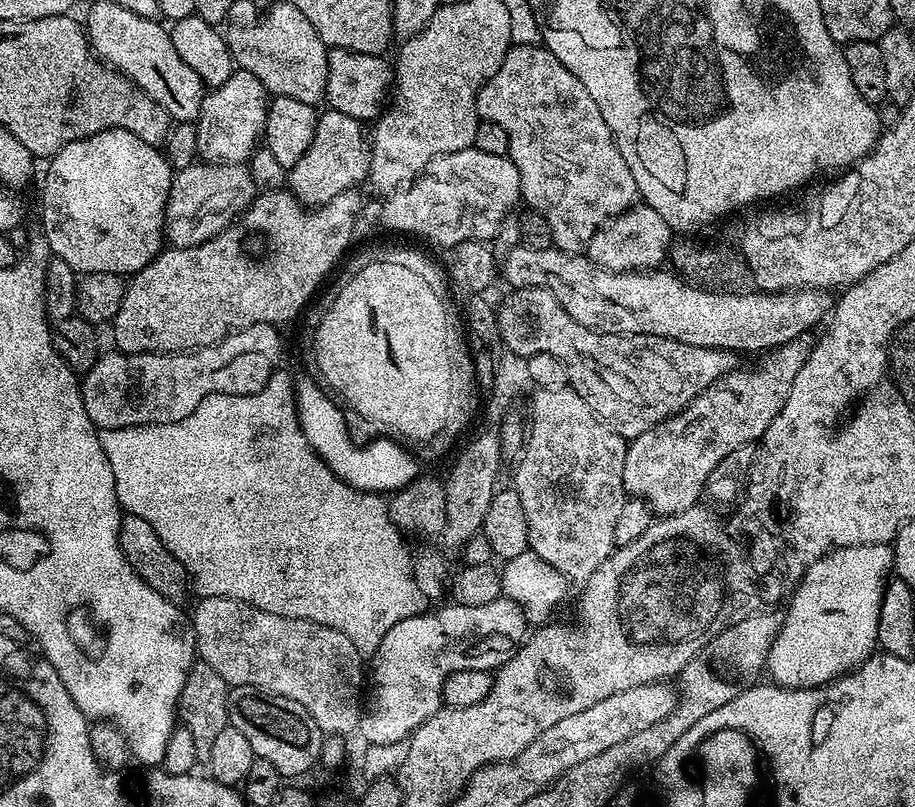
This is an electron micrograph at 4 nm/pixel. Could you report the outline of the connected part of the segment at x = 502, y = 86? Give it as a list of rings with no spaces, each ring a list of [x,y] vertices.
[[[518,44],[509,47],[502,66],[489,80],[483,81],[476,95],[476,115],[480,120],[498,122],[510,138],[507,157],[520,171],[520,194],[523,203],[542,218],[552,231],[552,242],[562,252],[580,254],[588,247],[594,234],[609,220],[637,207],[640,191],[630,166],[612,137],[598,102],[590,98],[590,90],[554,58],[550,49],[540,44]]]

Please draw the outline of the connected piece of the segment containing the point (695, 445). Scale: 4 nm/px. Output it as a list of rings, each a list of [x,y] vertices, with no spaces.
[[[799,336],[780,348],[773,348],[767,353],[768,361],[757,372],[725,377],[722,386],[706,389],[675,416],[628,441],[626,466],[622,466],[625,493],[643,500],[660,518],[697,507],[705,495],[710,474],[714,474],[714,466],[730,450],[738,450],[743,444],[756,444],[770,422],[778,418],[813,345],[808,336]]]

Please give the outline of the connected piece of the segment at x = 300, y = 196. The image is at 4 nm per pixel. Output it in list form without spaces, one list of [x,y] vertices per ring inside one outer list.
[[[324,110],[316,117],[316,130],[314,132],[314,142],[310,144],[310,150],[302,156],[295,166],[287,173],[286,184],[293,196],[305,206],[319,206],[329,204],[335,196],[343,192],[355,189],[359,180],[363,181],[367,177],[372,166],[372,150],[370,147],[370,136],[365,125],[353,117]]]

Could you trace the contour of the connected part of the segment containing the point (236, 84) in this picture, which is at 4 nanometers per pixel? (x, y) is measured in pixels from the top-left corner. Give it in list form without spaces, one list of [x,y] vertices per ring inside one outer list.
[[[234,70],[226,79],[226,82],[222,82],[221,85],[213,87],[211,91],[205,95],[204,101],[202,102],[202,124],[208,127],[208,136],[206,132],[206,139],[202,144],[202,156],[205,161],[208,162],[238,162],[249,157],[249,154],[261,143],[264,135],[265,123],[268,121],[268,106],[270,103],[270,94],[265,87],[264,83],[258,79],[254,73],[245,72],[243,70]]]

